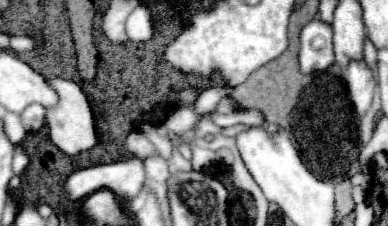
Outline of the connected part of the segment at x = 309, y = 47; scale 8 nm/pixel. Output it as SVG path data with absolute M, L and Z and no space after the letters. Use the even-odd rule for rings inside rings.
M311 20L301 30L301 52L299 68L303 74L313 74L333 64L333 42L331 26L321 20Z

